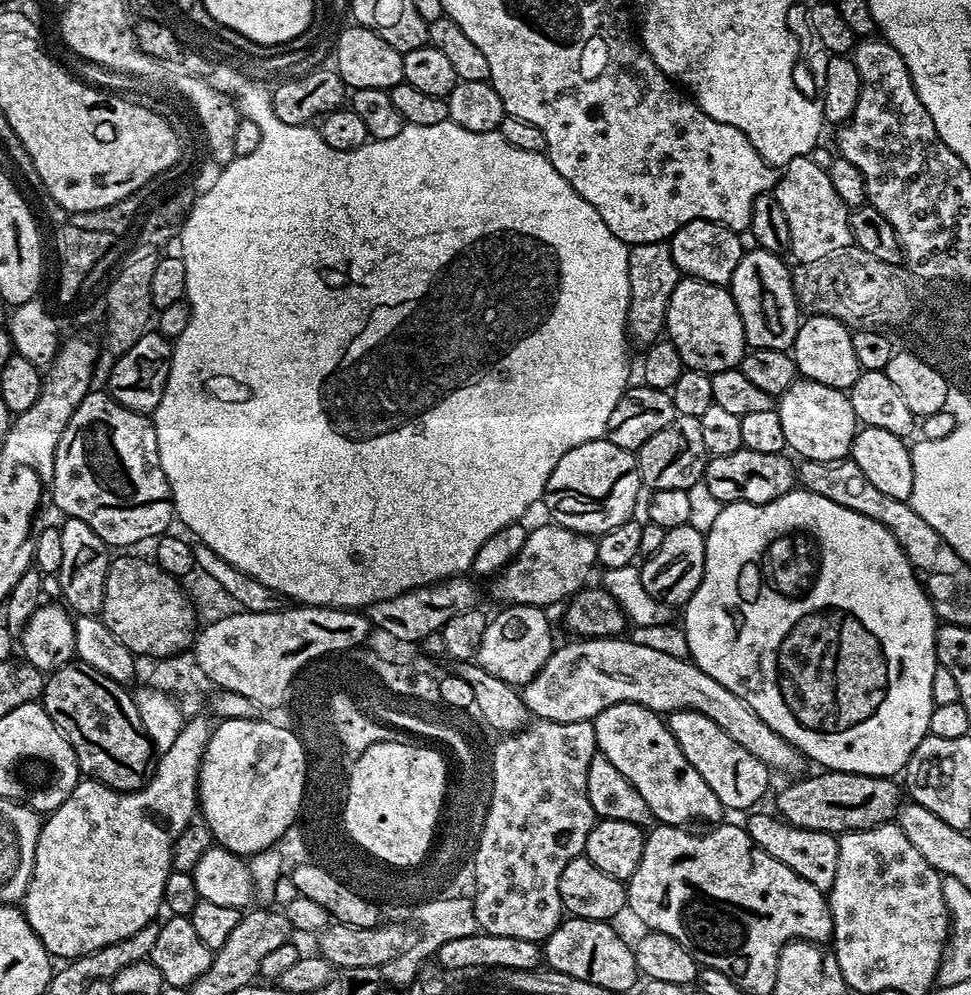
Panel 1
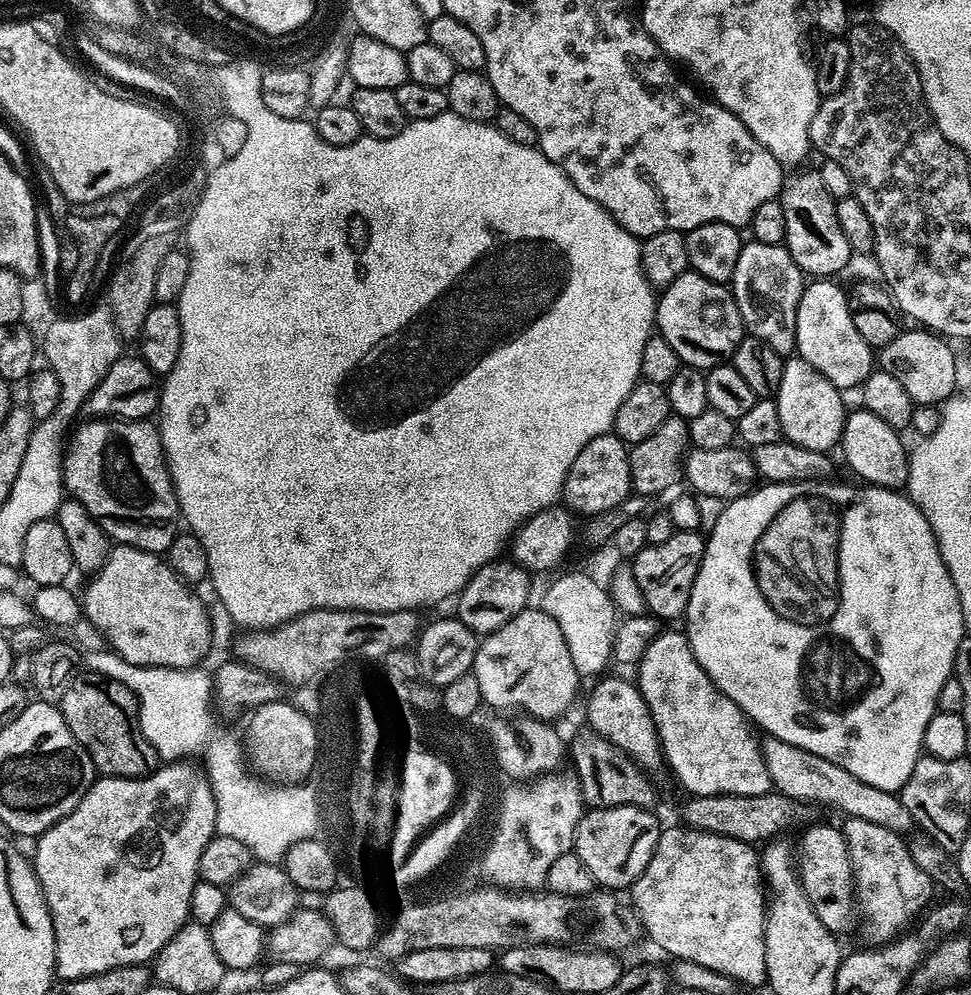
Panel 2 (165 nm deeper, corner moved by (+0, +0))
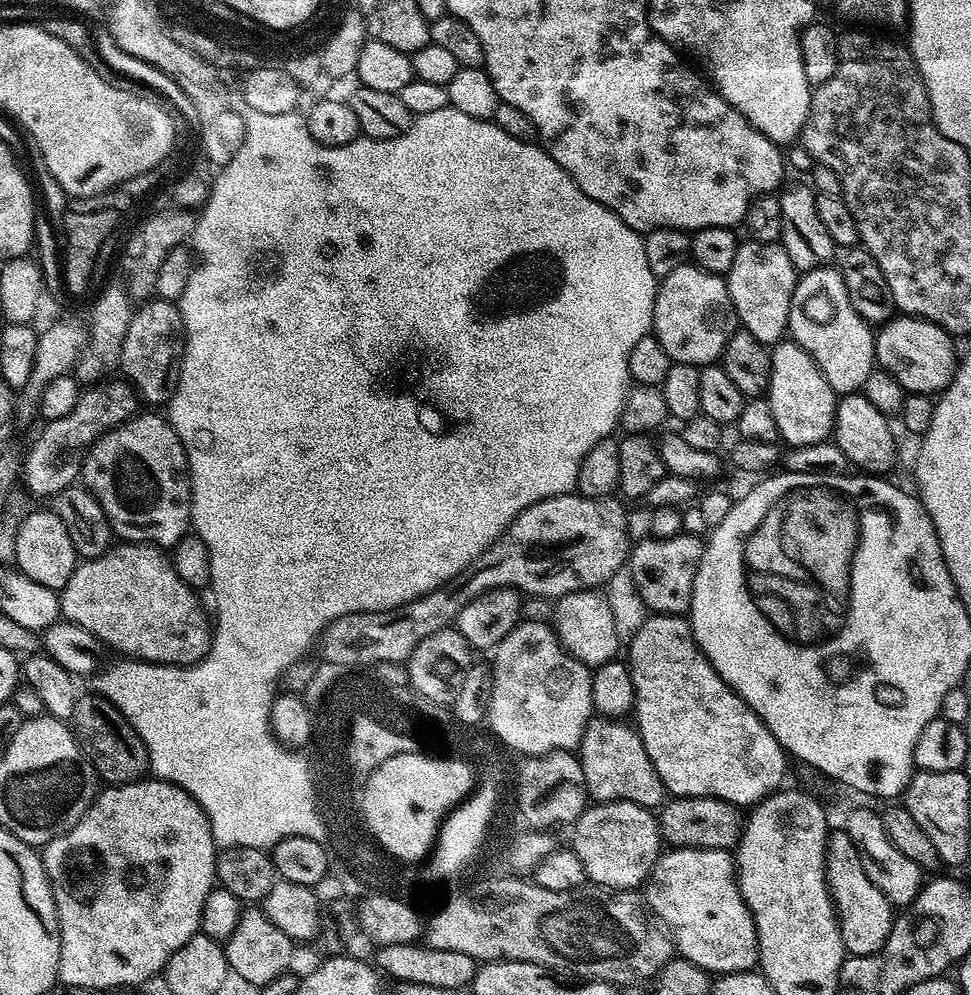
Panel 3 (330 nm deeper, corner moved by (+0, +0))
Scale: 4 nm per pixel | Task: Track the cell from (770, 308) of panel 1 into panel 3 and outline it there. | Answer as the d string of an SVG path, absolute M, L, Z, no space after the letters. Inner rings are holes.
M753 239L741 243L738 254L734 254L734 266L730 266L726 279L736 318L743 331L754 334L758 342L769 346L785 339L798 273L783 246L779 243L760 244Z

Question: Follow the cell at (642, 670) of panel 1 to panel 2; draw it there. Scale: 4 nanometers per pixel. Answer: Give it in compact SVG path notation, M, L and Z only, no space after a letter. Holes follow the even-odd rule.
M770 735L763 737L762 751L775 791L796 801L818 800L822 804L830 804L834 808L841 808L845 817L874 822L878 826L886 826L886 830L891 832L908 834L908 831L913 830L914 821L910 810L906 810L897 793L878 790L878 786L870 786L854 778L850 770L842 770L842 766L826 758L818 758L818 754L810 754L810 750L790 746L790 742L782 742Z

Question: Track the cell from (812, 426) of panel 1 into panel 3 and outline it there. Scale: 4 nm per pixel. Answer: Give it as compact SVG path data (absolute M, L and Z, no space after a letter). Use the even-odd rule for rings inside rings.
M785 338L778 344L771 345L772 373L766 399L770 410L774 410L774 422L778 422L780 440L788 446L798 444L817 444L828 440L836 426L836 406L838 393L826 382L822 370L798 346L796 341Z

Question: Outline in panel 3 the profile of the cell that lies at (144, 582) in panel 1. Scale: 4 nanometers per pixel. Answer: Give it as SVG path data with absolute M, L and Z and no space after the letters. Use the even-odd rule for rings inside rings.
M120 542L101 556L77 563L70 582L58 595L65 621L77 624L111 651L124 652L120 654L133 660L196 664L212 647L210 616L204 613L196 597L199 595L178 578L171 559L151 544Z

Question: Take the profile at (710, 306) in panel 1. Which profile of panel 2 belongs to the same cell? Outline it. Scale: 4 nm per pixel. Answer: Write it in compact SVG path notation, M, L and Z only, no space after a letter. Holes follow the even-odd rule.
M691 270L674 278L674 282L659 293L655 327L659 335L674 346L674 354L678 354L681 365L701 370L725 363L746 335L744 319L731 287L710 282L710 278Z

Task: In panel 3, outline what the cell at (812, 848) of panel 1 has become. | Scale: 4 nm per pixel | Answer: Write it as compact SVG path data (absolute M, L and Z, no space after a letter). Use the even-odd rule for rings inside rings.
M829 831L824 869L828 892L832 895L832 903L836 905L836 918L840 922L845 953L848 956L872 956L881 952L886 946L886 938L890 938L894 905L886 898L886 894L882 894L882 890L878 890L878 886L874 886L874 882L870 882L866 869L862 867L858 846L848 832Z

